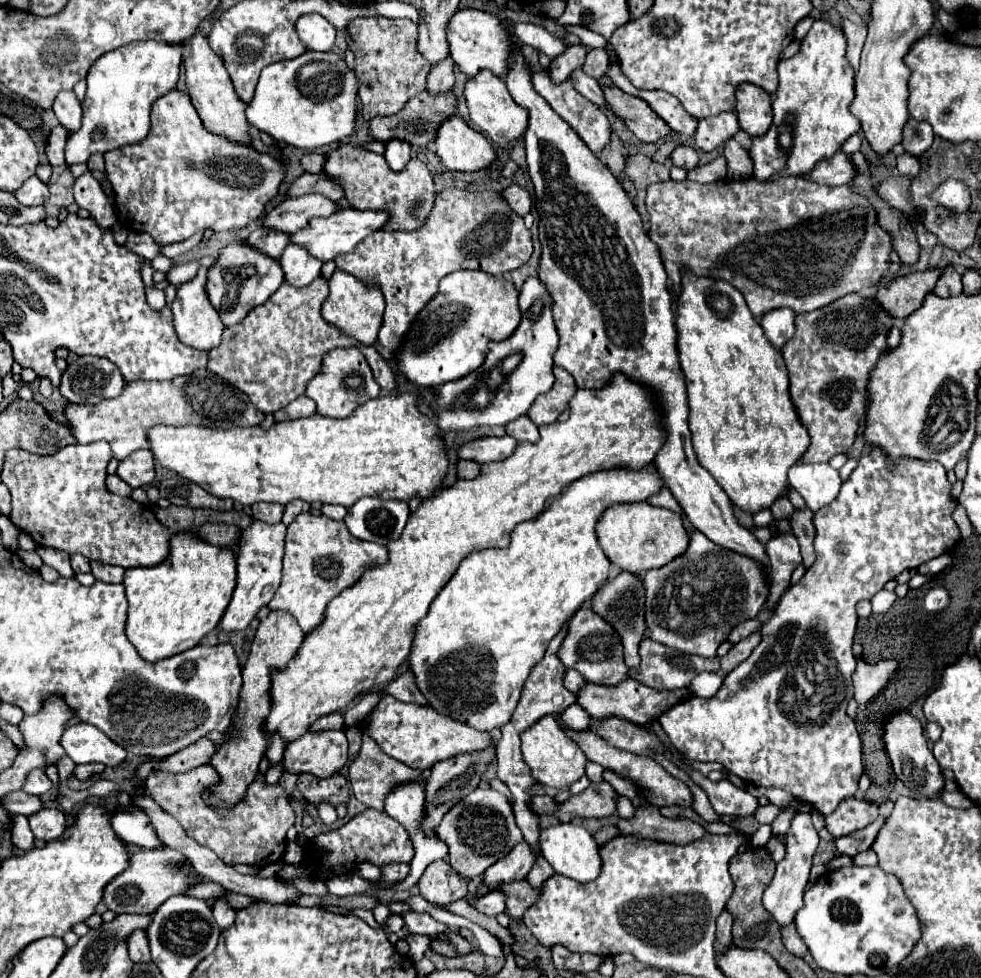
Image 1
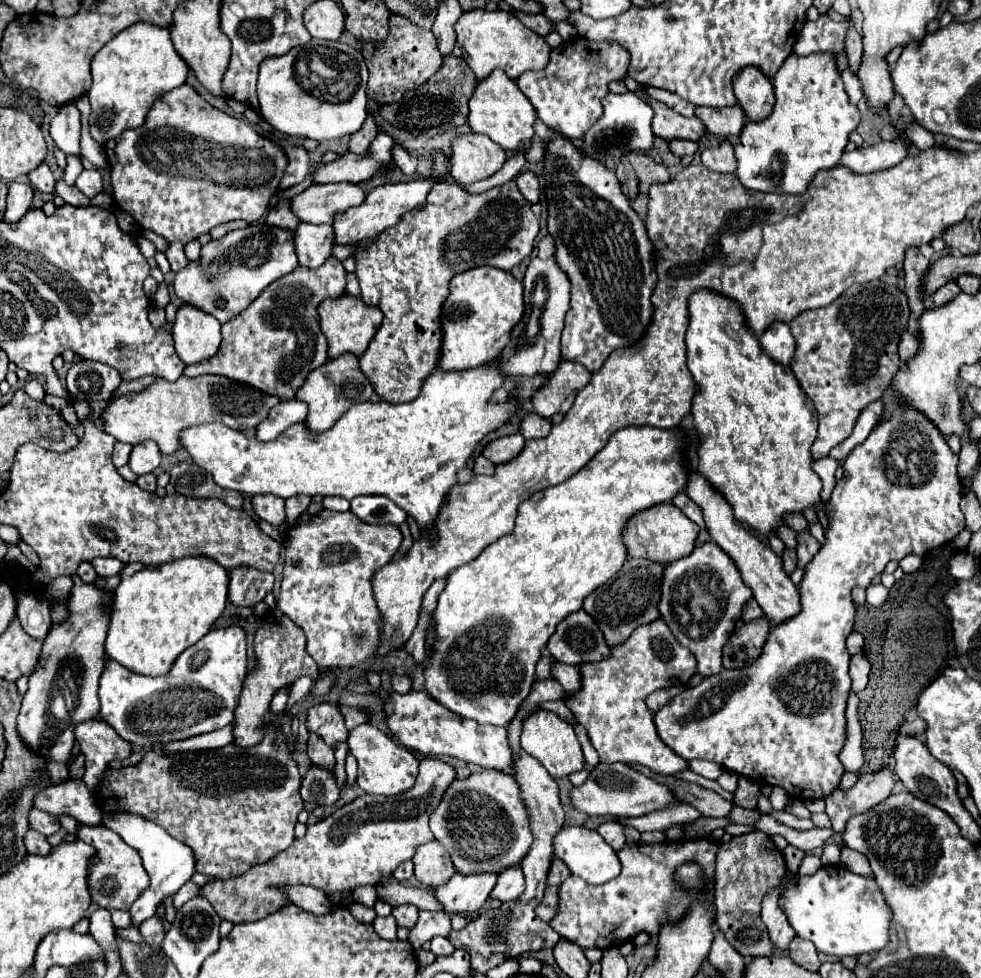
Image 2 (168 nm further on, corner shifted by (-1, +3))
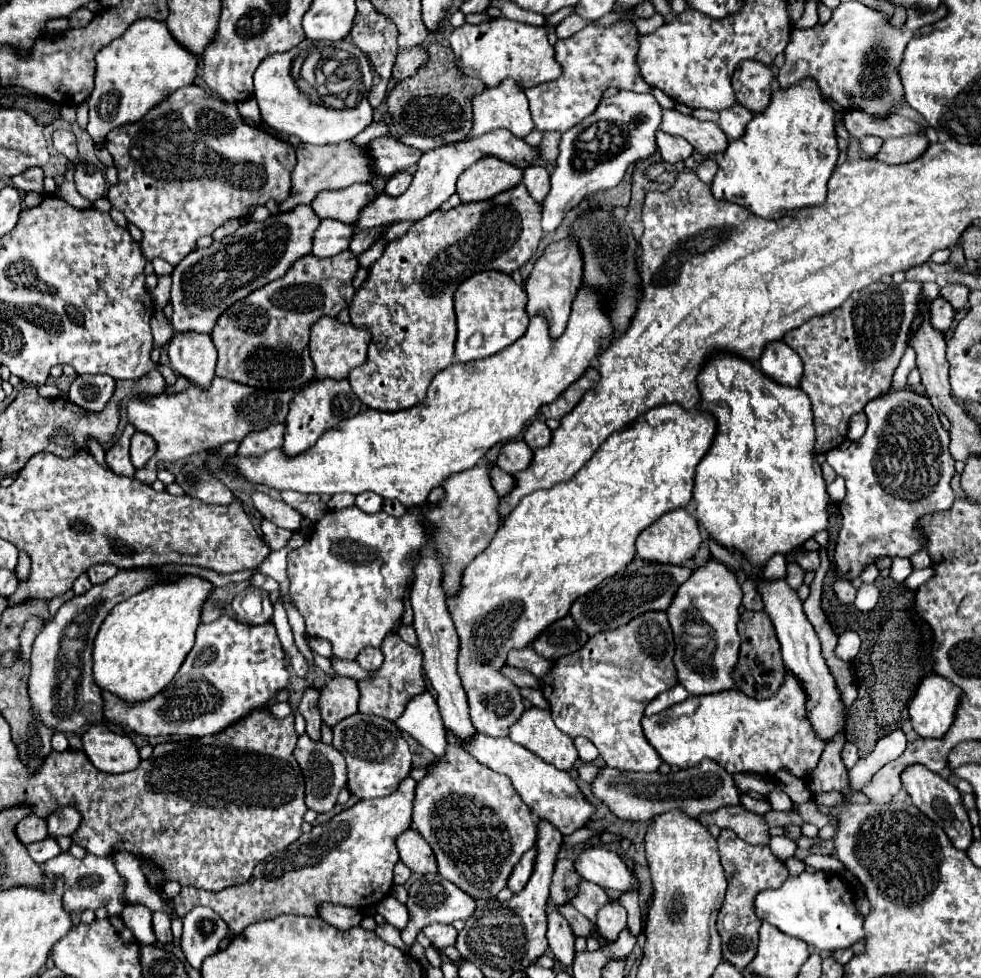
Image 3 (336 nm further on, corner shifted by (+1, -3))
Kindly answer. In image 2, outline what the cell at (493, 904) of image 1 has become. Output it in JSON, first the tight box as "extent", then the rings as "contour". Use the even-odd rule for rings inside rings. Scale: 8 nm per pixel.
{"extent":[490,867,524,901],"contour":[[[508,867],[508,871],[502,871],[498,875],[498,883],[492,889],[490,897],[500,899],[500,901],[508,901],[508,899],[516,899],[522,891],[524,891],[522,869],[520,867]]]}

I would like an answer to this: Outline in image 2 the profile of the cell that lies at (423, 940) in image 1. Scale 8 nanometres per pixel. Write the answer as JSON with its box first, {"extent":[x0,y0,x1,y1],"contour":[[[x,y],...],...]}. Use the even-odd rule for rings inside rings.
{"extent":[430,937,454,955],"contour":[[[436,937],[436,939],[430,941],[430,951],[434,955],[450,955],[450,953],[454,953],[454,947],[452,947],[452,943],[448,939]]]}

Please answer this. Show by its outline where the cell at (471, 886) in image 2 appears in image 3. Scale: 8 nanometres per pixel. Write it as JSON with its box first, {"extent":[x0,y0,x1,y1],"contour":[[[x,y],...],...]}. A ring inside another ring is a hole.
{"extent":[402,873,476,947],"contour":[[[430,873],[430,875],[422,875],[418,881],[412,883],[412,887],[408,889],[408,911],[410,911],[410,921],[406,925],[406,929],[402,931],[402,941],[406,943],[406,947],[412,947],[414,937],[418,935],[418,931],[430,923],[452,923],[452,921],[466,921],[474,911],[476,911],[476,901],[474,897],[470,897],[468,893],[462,893],[462,889],[458,889],[454,883],[446,881],[444,877]]]}

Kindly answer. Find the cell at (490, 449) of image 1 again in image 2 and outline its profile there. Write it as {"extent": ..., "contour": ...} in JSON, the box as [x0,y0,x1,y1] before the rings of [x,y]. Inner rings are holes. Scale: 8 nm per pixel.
{"extent":[482,433,526,465],"contour":[[[516,433],[516,435],[508,435],[508,437],[500,437],[500,439],[494,439],[484,451],[482,455],[486,459],[490,459],[492,463],[500,465],[500,463],[506,463],[510,459],[514,459],[522,449],[524,449],[524,443],[526,439]]]}

